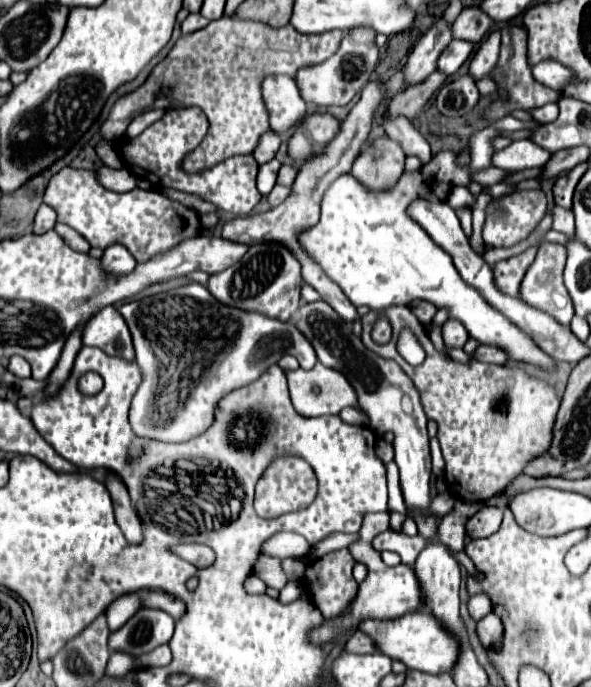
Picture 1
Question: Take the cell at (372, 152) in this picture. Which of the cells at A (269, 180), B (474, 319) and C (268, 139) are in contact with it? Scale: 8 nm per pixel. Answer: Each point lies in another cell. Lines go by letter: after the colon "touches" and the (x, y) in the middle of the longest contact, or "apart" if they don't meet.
A: apart
B: touches (373, 190)
C: apart

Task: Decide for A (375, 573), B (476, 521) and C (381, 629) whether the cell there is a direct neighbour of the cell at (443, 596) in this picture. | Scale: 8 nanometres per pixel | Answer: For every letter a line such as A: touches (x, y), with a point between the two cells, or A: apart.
A: touches (419, 581)
B: apart
C: touches (442, 625)

